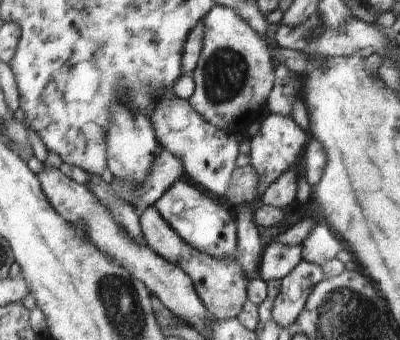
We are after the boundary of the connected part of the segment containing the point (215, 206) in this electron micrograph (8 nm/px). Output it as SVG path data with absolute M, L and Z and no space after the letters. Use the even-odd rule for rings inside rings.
M185 178L176 180L153 203L162 219L194 249L207 253L213 258L232 256L236 249L237 227L231 209L210 199L195 189Z

